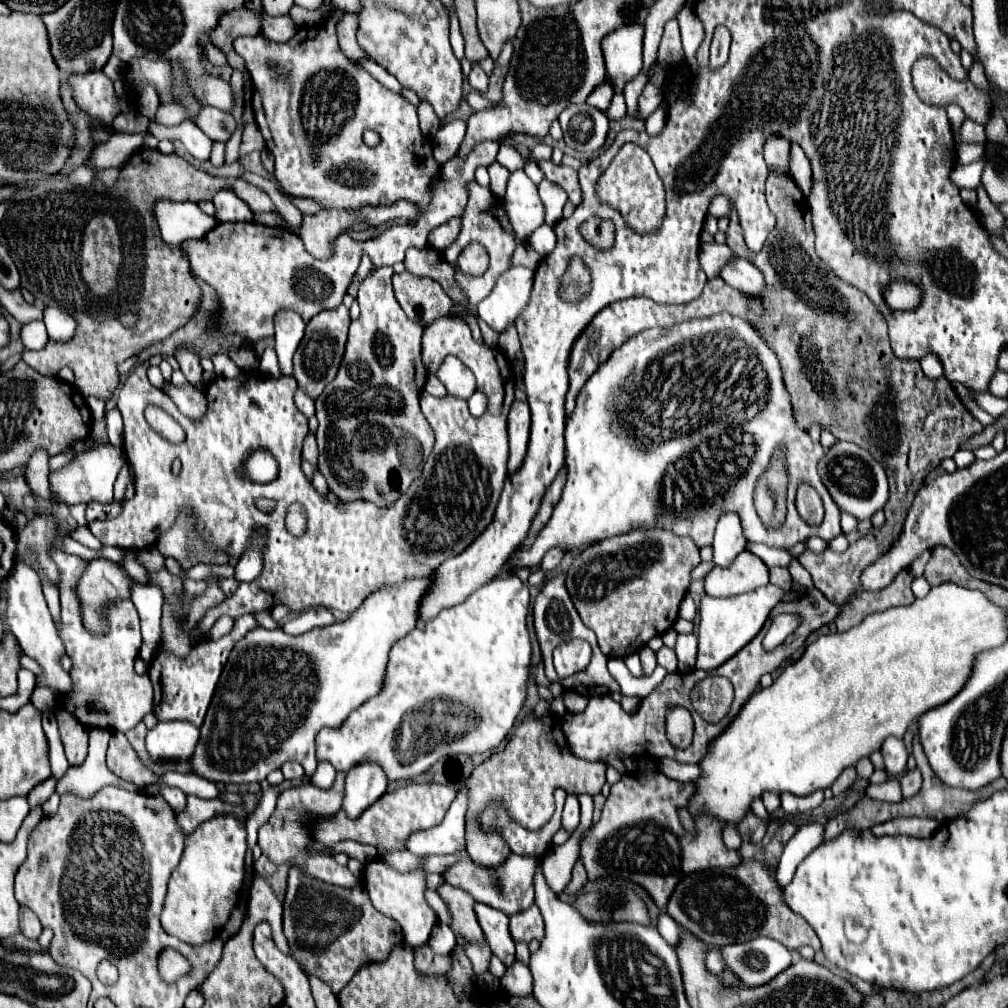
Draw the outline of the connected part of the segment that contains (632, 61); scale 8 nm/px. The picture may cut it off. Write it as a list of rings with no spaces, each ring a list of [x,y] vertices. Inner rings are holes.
[[[628,24],[608,34],[602,42],[606,78],[614,92],[622,92],[624,84],[630,82],[642,70],[642,36],[644,26]]]

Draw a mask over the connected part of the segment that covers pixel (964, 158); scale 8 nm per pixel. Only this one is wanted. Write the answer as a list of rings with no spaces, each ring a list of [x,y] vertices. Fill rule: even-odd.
[[[957,144],[955,148],[955,161],[966,165],[975,162],[984,155],[984,144]]]

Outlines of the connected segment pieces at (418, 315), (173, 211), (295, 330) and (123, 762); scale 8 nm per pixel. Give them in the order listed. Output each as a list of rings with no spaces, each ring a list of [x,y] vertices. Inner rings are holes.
[[[410,272],[394,274],[392,286],[398,304],[412,322],[420,326],[430,326],[436,318],[448,316],[452,300],[444,294],[442,286],[430,278],[418,278]]]
[[[160,202],[156,204],[156,218],[160,224],[162,238],[166,242],[182,242],[190,238],[202,238],[212,230],[216,224],[220,224],[214,216],[204,214],[196,204],[192,202]]]
[[[278,310],[274,316],[276,326],[276,354],[284,376],[292,376],[292,356],[304,336],[304,320],[294,310]]]
[[[112,734],[108,754],[106,754],[108,768],[123,780],[129,781],[138,787],[148,786],[158,781],[156,776],[142,764],[130,742],[124,734]]]

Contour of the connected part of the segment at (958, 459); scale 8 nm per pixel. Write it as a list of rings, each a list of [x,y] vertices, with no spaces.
[[[958,450],[952,456],[952,460],[956,462],[956,468],[966,468],[966,466],[970,466],[974,462],[974,454],[970,450]]]

